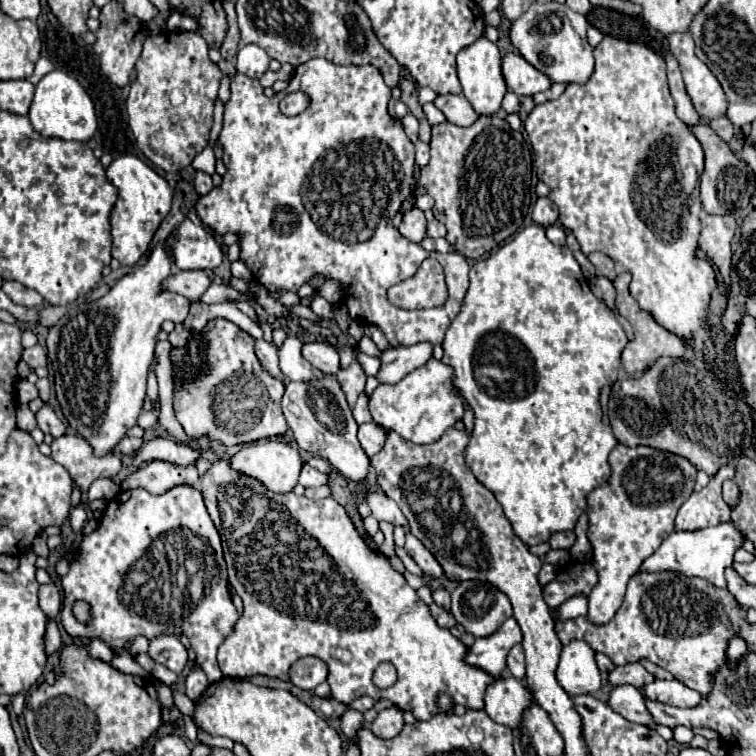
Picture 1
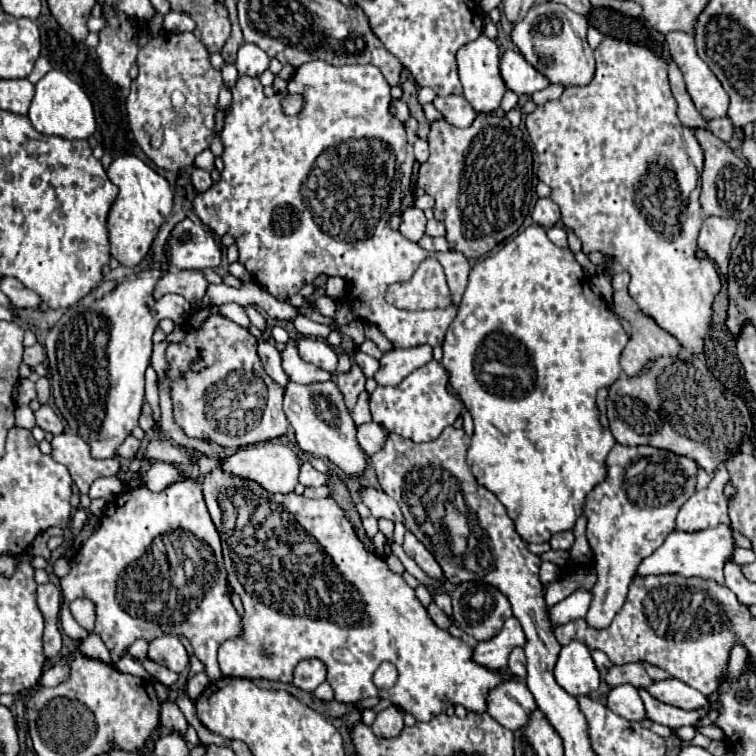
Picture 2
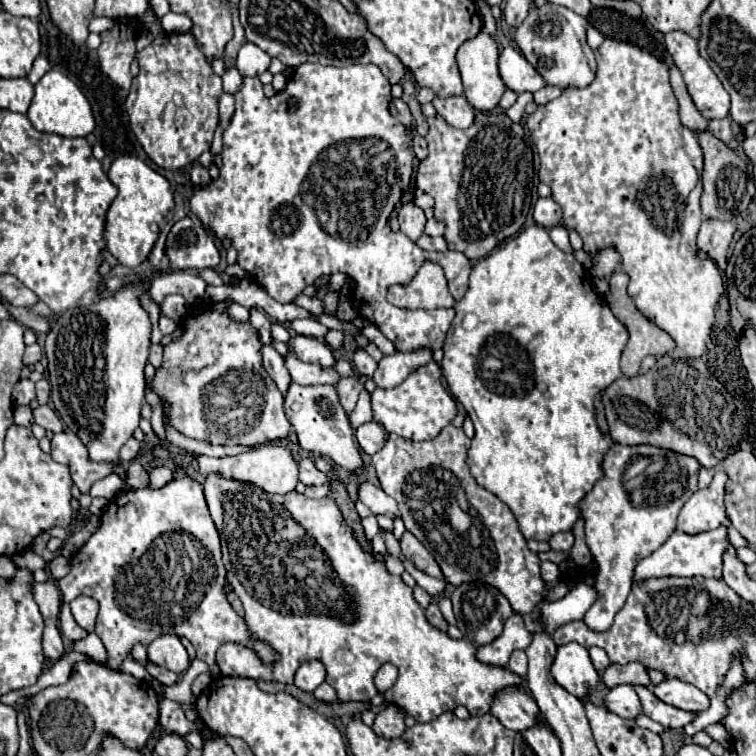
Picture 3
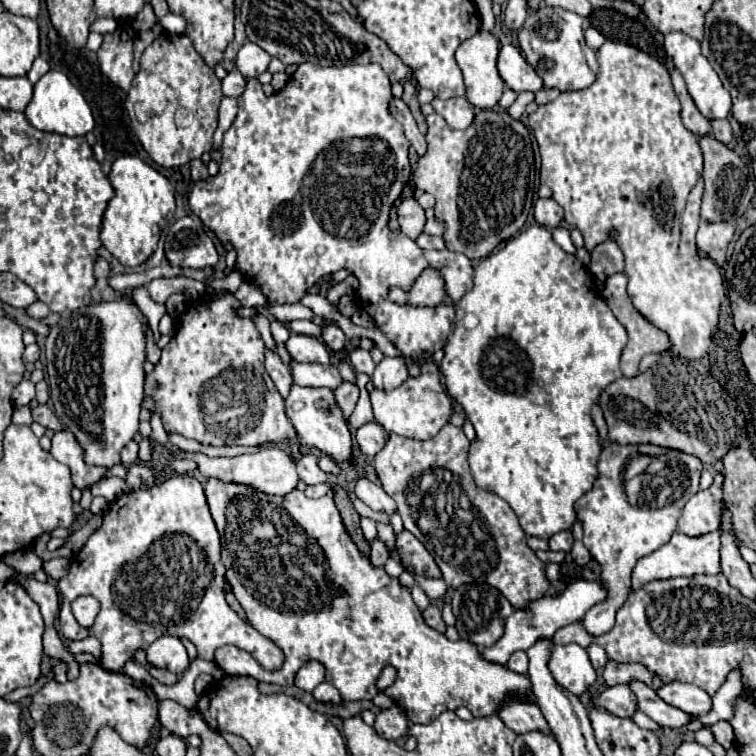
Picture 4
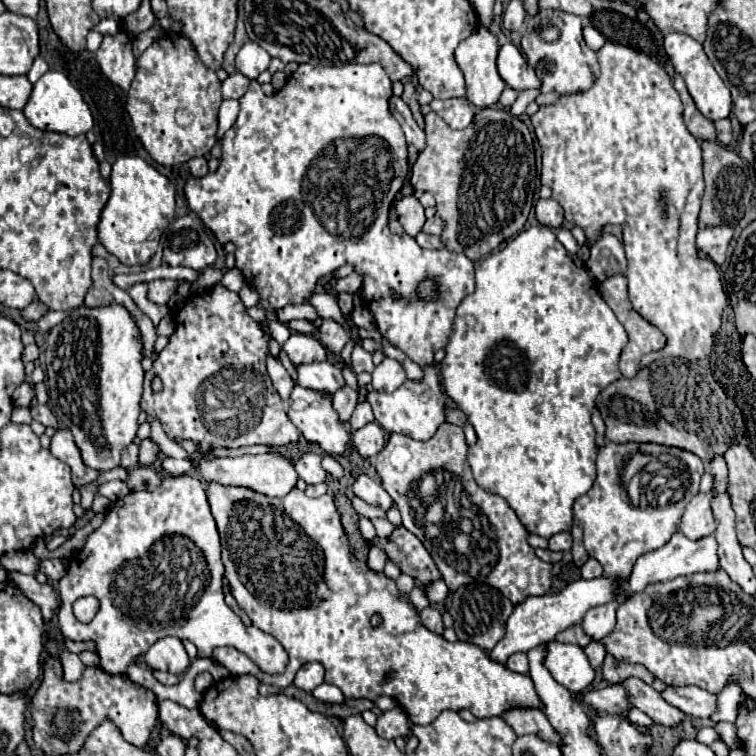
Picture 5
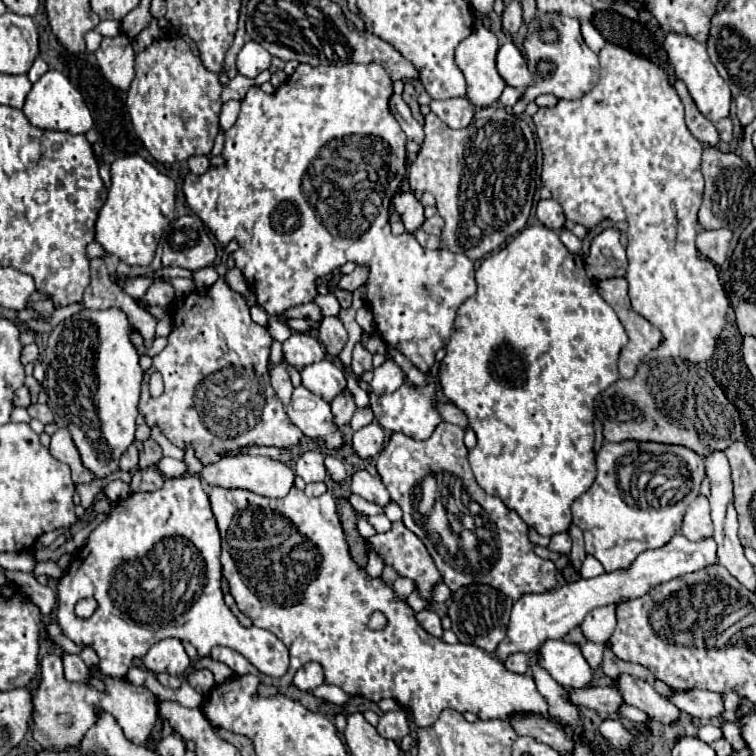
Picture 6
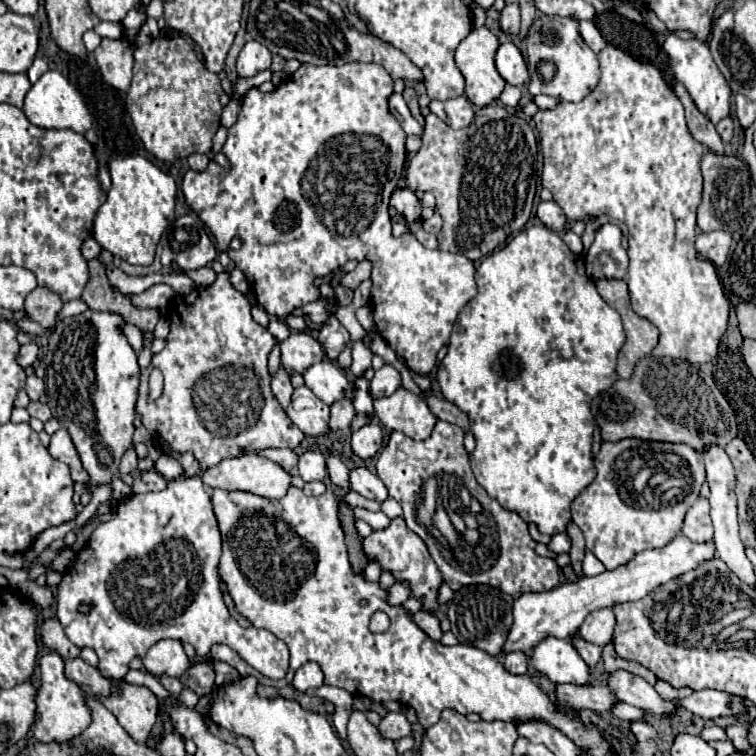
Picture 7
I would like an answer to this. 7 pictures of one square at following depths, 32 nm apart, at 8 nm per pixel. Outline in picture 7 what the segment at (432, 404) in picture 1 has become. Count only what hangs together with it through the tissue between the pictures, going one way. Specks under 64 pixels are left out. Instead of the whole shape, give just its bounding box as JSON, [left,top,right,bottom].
[374,388,438,440]

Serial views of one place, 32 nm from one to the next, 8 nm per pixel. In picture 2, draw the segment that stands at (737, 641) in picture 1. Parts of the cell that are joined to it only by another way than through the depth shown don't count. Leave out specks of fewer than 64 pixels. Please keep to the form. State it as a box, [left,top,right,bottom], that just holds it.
[728,644,748,682]

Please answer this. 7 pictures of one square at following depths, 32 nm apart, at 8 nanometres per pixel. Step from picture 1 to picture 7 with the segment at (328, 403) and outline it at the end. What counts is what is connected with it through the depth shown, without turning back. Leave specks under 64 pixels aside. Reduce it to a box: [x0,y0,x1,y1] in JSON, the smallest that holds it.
[286,386,330,436]

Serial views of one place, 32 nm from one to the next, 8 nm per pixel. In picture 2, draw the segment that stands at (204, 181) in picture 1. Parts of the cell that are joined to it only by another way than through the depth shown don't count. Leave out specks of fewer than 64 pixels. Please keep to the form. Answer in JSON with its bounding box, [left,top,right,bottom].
[192,168,212,192]

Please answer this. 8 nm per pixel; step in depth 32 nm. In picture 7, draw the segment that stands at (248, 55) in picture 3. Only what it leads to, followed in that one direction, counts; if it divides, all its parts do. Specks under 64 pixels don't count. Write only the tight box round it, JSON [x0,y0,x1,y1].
[238,40,272,78]

